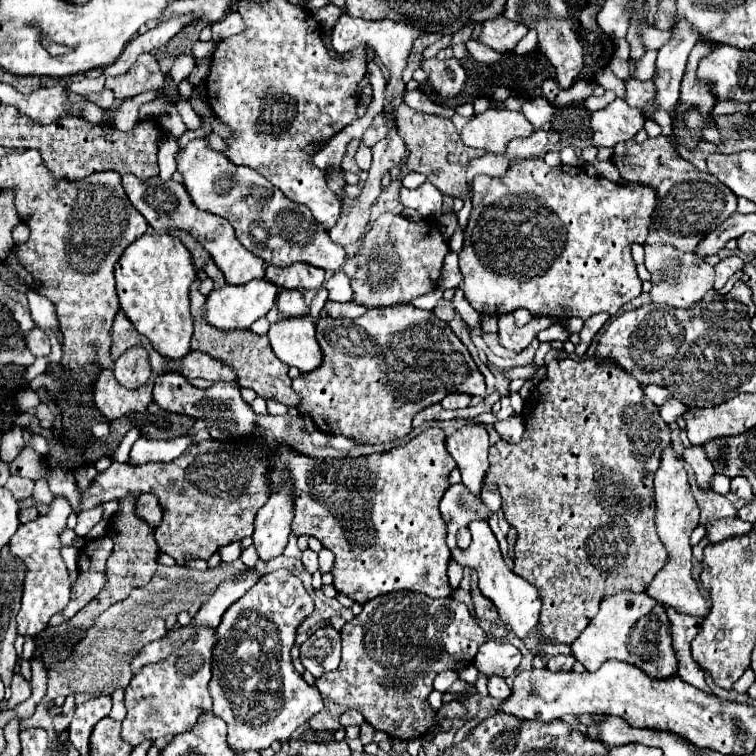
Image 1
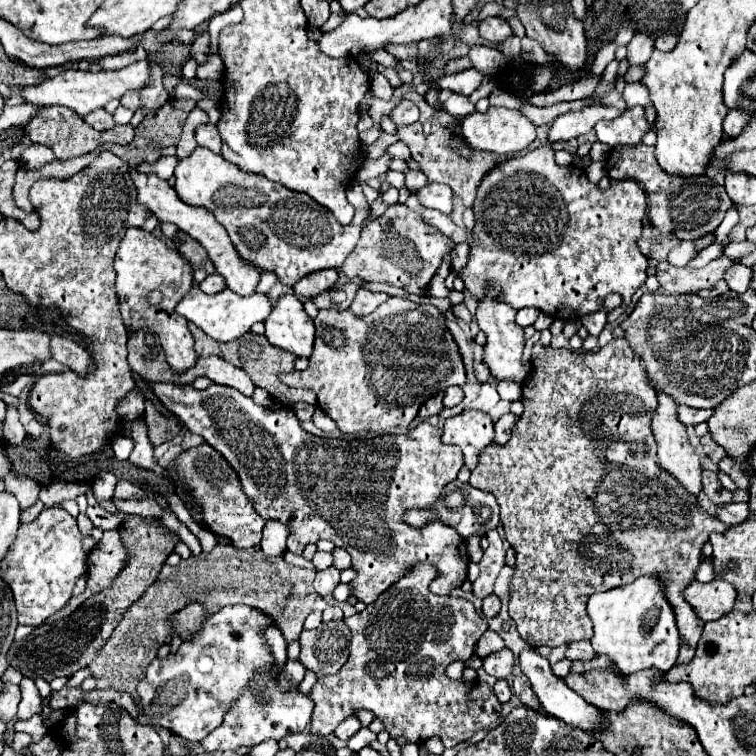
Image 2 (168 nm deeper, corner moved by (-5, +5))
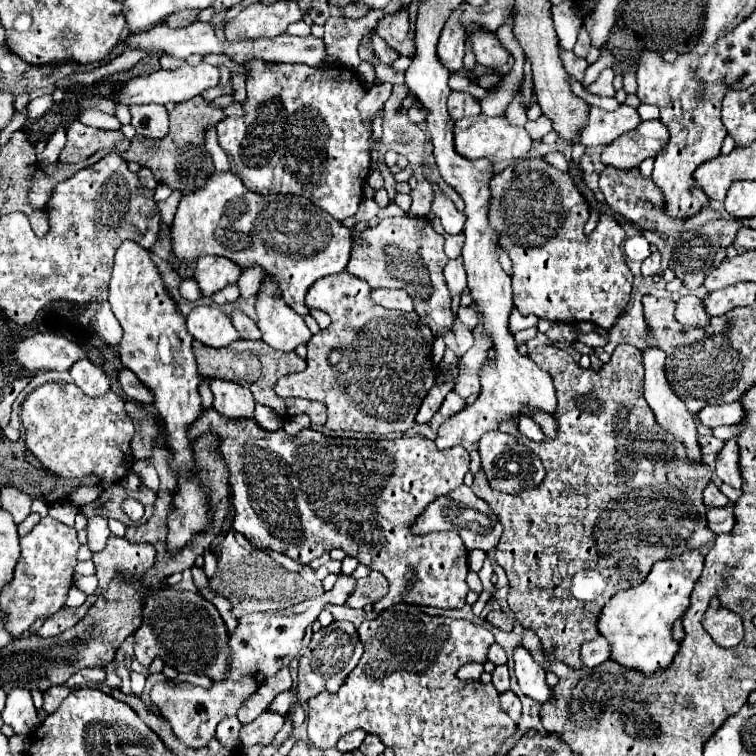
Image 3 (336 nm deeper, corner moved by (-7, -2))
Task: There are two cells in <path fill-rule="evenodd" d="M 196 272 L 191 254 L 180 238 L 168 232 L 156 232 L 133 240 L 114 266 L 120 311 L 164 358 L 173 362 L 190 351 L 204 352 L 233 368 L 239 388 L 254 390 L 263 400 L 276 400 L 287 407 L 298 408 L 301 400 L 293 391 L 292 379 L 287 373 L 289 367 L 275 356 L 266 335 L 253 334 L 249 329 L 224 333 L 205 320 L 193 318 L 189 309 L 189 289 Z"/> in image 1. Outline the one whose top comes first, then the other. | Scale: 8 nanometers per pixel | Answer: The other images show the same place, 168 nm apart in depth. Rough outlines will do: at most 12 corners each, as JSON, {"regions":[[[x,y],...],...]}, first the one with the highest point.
{"regions":[[[168,232],[114,266],[120,311],[172,362],[191,351],[189,250]],[[195,318],[190,348],[233,368],[239,388],[293,408],[289,367],[266,335]]]}

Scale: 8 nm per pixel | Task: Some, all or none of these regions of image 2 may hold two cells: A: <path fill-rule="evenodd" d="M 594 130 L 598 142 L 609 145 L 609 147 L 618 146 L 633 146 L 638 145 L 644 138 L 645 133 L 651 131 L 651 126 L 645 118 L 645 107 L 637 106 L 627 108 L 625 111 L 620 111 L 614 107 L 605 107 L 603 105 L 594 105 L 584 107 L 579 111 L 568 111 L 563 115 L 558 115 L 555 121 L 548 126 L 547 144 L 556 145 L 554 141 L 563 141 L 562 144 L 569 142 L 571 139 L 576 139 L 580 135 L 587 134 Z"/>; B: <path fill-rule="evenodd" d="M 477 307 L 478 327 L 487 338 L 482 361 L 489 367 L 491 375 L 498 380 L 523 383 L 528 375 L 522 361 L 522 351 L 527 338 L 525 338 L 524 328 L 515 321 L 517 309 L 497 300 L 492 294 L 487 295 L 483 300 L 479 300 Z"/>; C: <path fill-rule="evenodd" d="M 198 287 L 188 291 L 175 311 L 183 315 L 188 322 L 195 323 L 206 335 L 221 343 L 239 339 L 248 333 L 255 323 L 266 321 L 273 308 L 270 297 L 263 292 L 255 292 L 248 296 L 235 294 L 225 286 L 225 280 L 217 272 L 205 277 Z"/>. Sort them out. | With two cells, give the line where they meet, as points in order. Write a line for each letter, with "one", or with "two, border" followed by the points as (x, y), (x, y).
A: two, border (623, 112), (610, 119), (601, 118), (593, 128)
B: one
C: two, border (224, 286), (213, 293), (206, 293), (199, 287)

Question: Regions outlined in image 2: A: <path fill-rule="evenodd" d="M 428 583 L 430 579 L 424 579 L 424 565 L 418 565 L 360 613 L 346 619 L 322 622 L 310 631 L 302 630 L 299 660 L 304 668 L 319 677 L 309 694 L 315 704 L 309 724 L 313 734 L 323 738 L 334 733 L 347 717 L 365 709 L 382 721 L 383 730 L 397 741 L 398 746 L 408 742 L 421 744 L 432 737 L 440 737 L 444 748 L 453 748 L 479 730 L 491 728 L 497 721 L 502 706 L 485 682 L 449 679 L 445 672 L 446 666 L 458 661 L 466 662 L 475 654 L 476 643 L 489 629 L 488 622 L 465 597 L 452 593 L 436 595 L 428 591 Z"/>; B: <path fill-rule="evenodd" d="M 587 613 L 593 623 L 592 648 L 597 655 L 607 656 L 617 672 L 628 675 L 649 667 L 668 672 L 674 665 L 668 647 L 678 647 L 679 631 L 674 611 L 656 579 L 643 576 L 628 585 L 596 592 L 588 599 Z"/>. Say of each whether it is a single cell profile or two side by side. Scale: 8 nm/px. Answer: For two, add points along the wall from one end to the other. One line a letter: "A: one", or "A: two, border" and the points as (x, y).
A: two, border (344, 619), (343, 622), (350, 631), (347, 658), (335, 673), (324, 674), (319, 677)
B: one

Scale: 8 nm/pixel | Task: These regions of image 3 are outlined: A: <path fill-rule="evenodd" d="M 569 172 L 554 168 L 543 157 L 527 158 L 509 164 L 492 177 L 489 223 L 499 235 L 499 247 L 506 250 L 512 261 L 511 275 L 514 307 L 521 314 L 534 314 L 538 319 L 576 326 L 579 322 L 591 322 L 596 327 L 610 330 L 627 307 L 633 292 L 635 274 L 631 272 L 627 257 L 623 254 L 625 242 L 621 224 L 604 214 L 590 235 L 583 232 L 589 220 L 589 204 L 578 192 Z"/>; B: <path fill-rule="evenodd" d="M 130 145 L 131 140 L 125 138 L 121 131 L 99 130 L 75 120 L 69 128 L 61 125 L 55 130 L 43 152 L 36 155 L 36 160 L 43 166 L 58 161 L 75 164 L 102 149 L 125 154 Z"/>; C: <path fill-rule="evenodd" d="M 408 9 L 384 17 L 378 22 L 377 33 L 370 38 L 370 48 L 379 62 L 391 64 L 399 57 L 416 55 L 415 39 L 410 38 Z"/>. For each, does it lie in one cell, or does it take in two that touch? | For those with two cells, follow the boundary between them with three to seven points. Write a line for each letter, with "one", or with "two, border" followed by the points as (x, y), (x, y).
A: one
B: two, border (67, 129), (65, 131), (65, 144), (59, 152), (59, 160)
C: two, border (376, 33), (388, 44), (399, 56)

